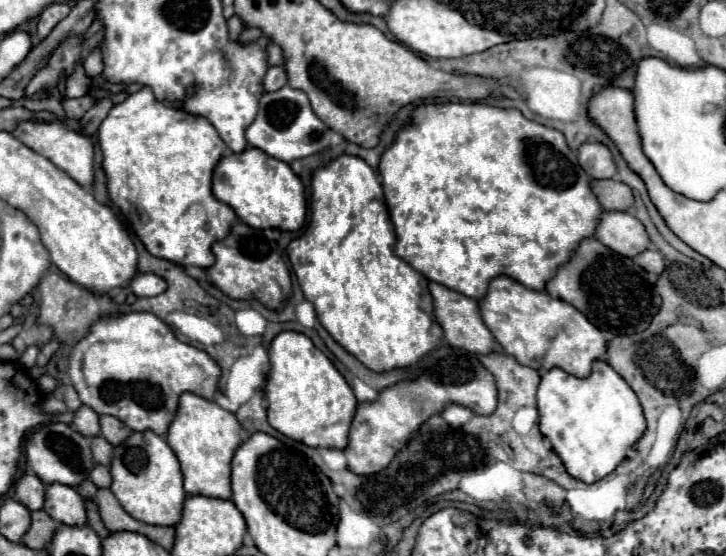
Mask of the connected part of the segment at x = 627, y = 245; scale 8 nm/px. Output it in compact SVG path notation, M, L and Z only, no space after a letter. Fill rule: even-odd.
M604 211L596 229L596 239L624 257L636 257L652 245L644 225L624 211Z

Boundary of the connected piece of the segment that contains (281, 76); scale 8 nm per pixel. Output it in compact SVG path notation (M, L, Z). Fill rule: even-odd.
M270 67L268 69L268 73L264 77L264 89L266 91L278 91L286 83L288 83L288 75L286 75L284 67Z

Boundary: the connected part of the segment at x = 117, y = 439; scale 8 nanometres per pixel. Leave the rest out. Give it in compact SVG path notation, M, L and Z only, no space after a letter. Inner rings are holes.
M110 415L100 417L100 427L102 427L102 437L114 447L124 443L124 439L128 439L128 435L132 435L130 427L126 427L120 419L110 417Z

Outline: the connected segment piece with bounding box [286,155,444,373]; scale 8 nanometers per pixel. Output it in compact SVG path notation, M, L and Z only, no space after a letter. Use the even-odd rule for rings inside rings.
M342 155L326 169L318 169L312 177L312 223L302 237L288 245L286 253L306 301L316 307L322 327L336 343L376 373L410 367L428 355L428 351L436 351L444 339L442 327L436 323L428 279L394 255L394 249L396 233L384 203L382 185L372 167L360 157Z

